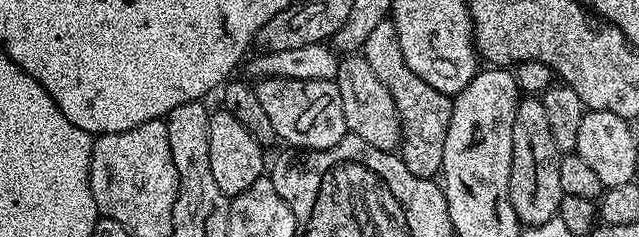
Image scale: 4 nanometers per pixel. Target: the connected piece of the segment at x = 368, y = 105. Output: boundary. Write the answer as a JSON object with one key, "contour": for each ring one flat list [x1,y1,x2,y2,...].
{"contour":[[346,54,338,61,338,75,336,83,340,90,340,106,344,106,344,122,346,123,349,135,364,138,368,146,376,146,376,150,394,152,402,142,402,120,398,117,396,102,392,102,392,94,384,82,368,66,366,57,361,54]]}

